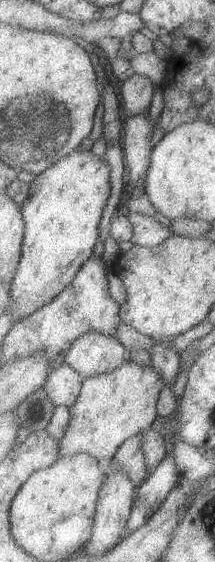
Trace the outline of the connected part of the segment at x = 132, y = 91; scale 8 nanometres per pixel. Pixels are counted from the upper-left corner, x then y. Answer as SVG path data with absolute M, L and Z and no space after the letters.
M138 73L124 83L122 99L129 118L150 111L157 86L149 75Z

